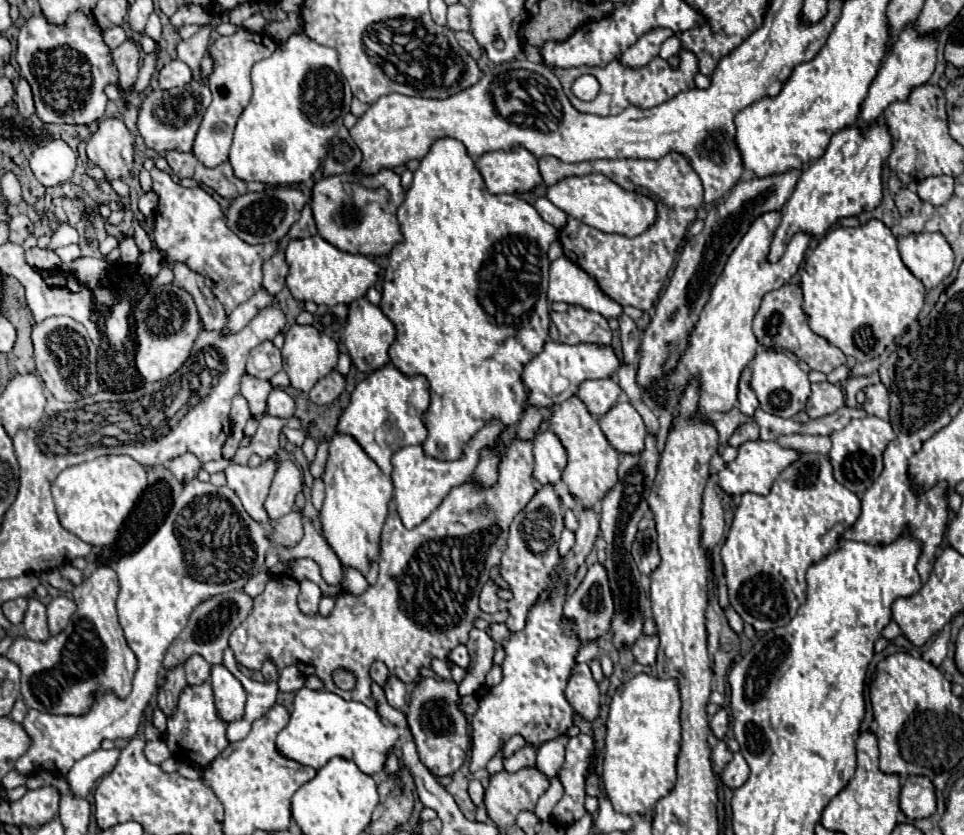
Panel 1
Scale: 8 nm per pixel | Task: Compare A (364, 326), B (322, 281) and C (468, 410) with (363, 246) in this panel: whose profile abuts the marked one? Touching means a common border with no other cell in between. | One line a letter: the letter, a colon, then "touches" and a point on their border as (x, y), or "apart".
A: apart
B: touches (341, 249)
C: touches (398, 223)

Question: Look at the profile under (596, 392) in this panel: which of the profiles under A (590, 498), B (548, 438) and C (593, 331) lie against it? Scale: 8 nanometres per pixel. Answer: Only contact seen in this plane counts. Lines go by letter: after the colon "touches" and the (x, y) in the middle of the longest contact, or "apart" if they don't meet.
A: touches (585, 407)
B: apart
C: apart

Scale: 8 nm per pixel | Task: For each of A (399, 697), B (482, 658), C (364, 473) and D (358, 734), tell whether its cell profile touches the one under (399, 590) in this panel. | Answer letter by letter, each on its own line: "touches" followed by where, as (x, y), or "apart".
A: touches (398, 677)
B: touches (468, 635)
C: touches (380, 533)
D: touches (357, 701)

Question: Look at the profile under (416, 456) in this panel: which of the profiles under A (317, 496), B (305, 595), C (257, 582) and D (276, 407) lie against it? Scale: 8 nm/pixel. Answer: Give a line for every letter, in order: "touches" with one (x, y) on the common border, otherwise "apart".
A: apart
B: apart
C: apart
D: apart

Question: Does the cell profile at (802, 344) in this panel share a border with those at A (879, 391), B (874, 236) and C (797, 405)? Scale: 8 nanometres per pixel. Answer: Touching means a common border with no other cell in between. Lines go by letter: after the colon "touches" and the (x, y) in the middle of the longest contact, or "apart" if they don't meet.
A: apart
B: touches (815, 332)
C: touches (780, 350)

